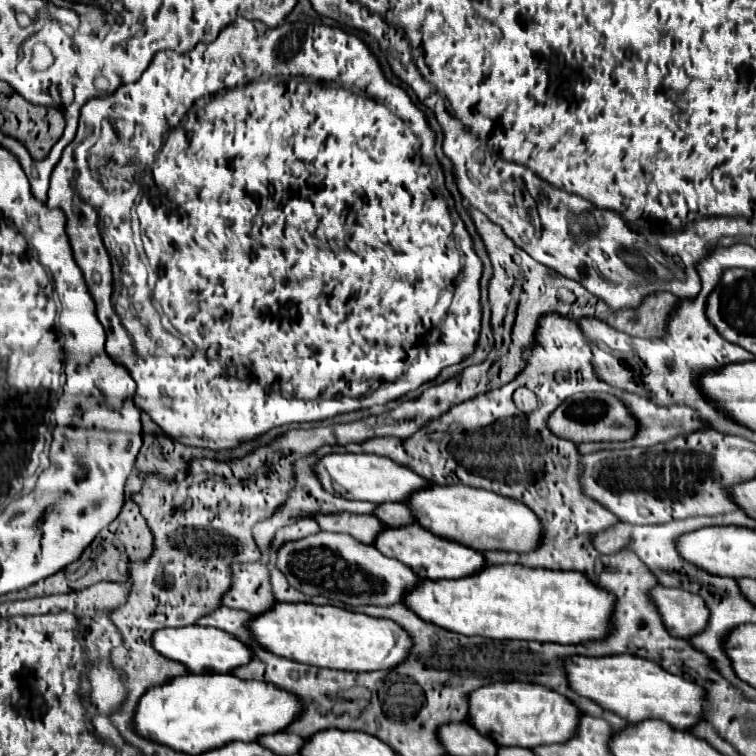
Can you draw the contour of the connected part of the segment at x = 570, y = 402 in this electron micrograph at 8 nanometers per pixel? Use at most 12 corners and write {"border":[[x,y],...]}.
{"border":[[570,396],[548,426],[574,442],[622,442],[638,432],[622,398]]}

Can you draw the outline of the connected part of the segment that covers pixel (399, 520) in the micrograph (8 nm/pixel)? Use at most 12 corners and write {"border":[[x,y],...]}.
{"border":[[380,504],[374,516],[386,526],[414,522],[406,504]]}

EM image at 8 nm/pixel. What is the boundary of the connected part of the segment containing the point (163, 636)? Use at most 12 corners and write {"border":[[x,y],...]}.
{"border":[[210,626],[162,628],[154,648],[192,674],[230,674],[252,650]]}

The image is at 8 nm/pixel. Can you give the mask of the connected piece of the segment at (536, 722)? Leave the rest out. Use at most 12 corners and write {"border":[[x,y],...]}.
{"border":[[530,682],[470,694],[470,724],[502,746],[576,736],[580,708]]}

